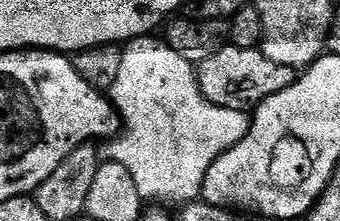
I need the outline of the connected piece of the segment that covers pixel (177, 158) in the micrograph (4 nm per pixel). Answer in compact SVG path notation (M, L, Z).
M155 36L136 37L123 46L122 67L118 80L110 90L110 100L116 106L122 122L122 132L103 146L103 160L122 163L137 185L145 202L180 201L192 203L201 196L206 171L235 142L241 141L248 133L250 117L243 109L218 107L202 95L192 62L182 59L178 51L170 48L167 40L155 41Z

